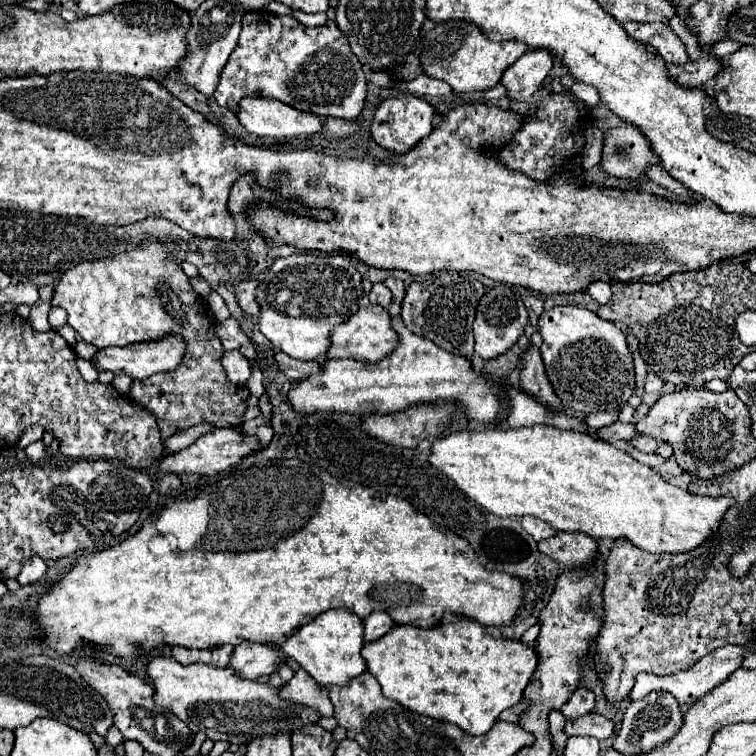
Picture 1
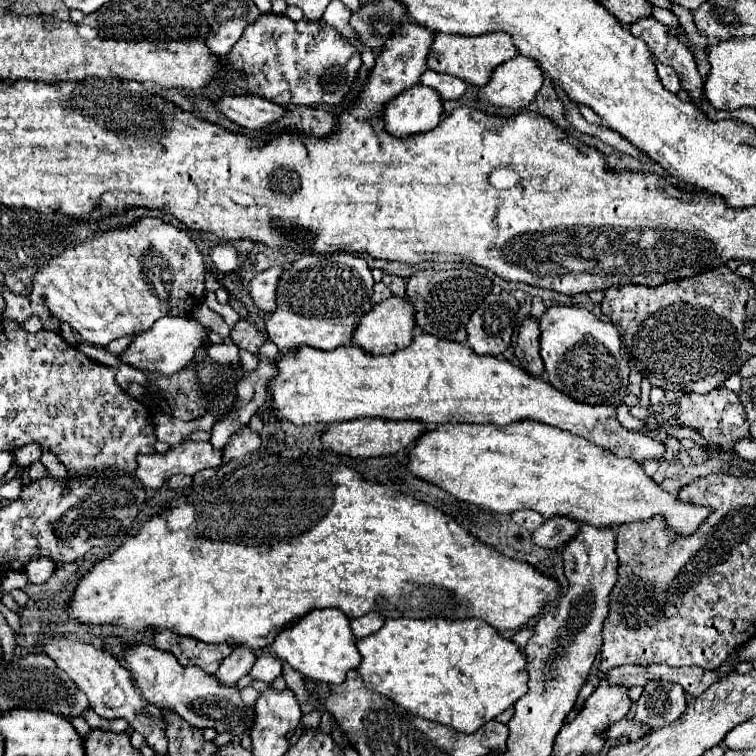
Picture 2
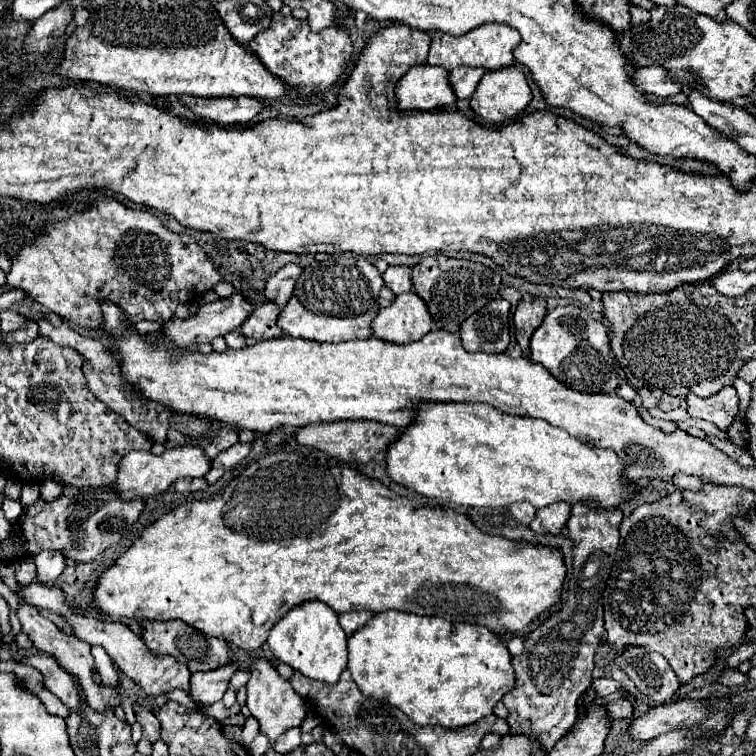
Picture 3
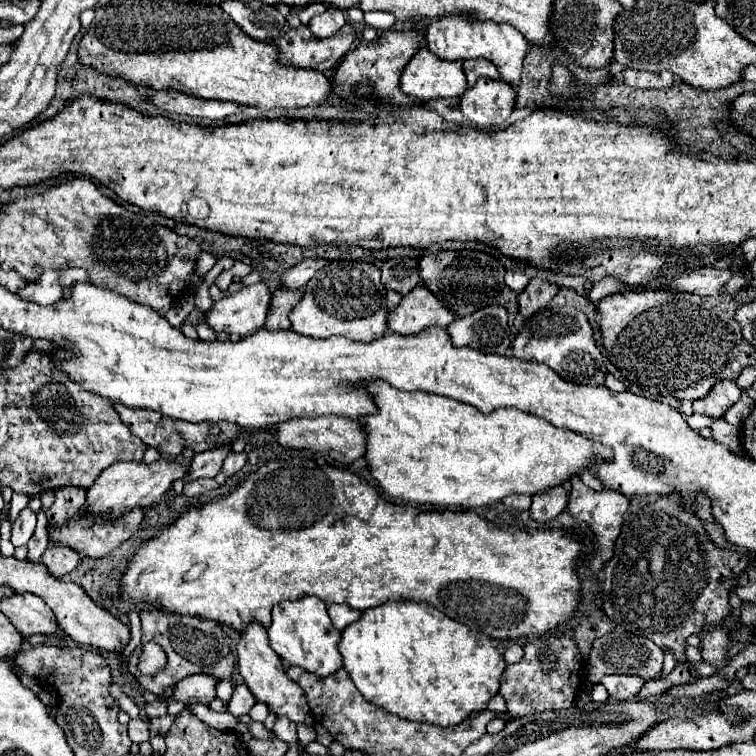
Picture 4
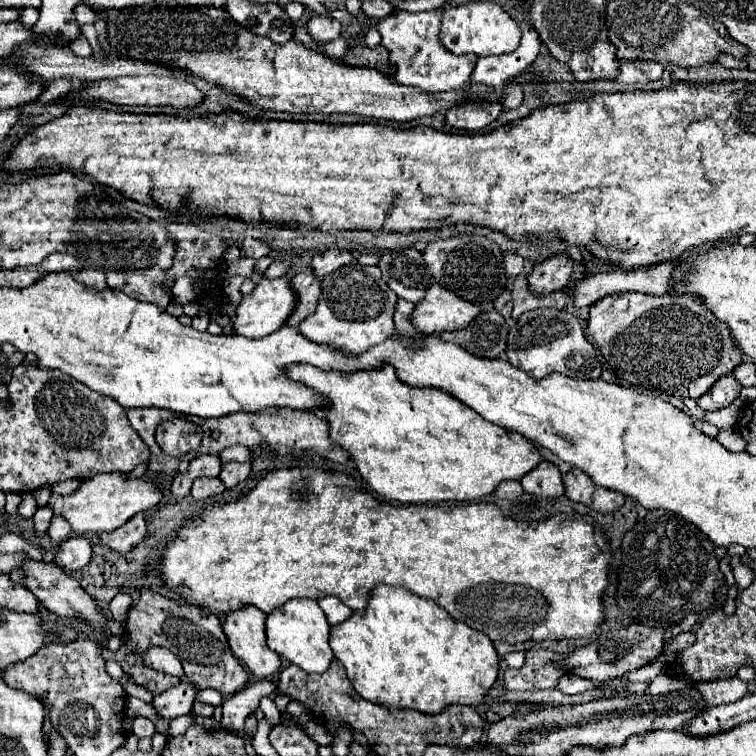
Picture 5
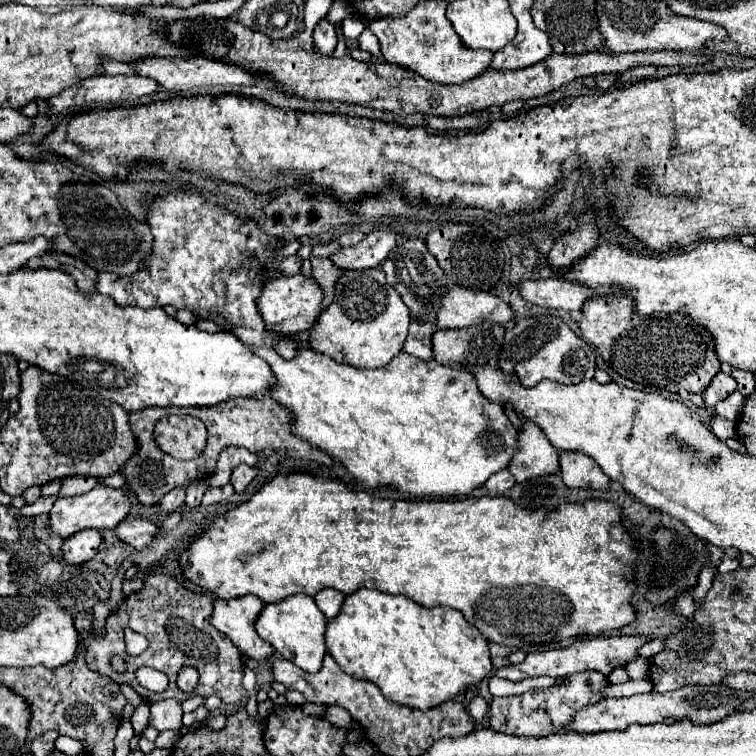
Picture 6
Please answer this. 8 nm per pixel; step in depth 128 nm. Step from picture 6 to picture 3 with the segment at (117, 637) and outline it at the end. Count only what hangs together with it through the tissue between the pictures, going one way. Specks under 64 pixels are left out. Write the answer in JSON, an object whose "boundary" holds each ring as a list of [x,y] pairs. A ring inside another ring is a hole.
{"boundary":[[[142,620],[140,624],[142,624],[142,640],[148,644],[148,648],[152,652],[164,652],[164,654],[170,654],[170,656],[178,658],[180,662],[184,662],[190,668],[192,674],[220,668],[220,666],[224,666],[232,660],[232,650],[224,640],[208,638],[202,632],[196,632],[194,628],[184,624],[182,620],[172,620],[172,622],[170,620],[168,622]]]}

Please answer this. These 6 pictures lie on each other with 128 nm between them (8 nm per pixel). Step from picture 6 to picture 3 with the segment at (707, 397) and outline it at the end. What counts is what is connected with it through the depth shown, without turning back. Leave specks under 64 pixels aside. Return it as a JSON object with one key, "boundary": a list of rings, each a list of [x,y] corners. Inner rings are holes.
{"boundary":[[[724,386],[718,394],[710,398],[698,398],[694,394],[688,394],[686,402],[690,416],[712,422],[722,432],[726,432],[738,416],[738,394],[732,386]]]}

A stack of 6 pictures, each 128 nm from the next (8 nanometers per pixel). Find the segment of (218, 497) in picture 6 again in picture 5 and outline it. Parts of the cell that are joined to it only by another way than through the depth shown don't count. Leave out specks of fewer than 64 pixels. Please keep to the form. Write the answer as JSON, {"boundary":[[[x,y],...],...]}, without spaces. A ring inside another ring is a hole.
{"boundary":[[[196,478],[192,484],[192,496],[194,498],[208,498],[214,494],[222,494],[224,484],[218,478]]]}

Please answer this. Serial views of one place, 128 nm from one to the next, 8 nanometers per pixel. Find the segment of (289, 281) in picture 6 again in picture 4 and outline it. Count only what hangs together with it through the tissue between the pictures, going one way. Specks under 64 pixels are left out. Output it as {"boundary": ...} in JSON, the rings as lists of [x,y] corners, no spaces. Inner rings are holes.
{"boundary":[[[258,282],[244,286],[240,292],[220,298],[204,314],[204,322],[214,332],[228,332],[248,336],[264,326],[270,304],[270,290]]]}

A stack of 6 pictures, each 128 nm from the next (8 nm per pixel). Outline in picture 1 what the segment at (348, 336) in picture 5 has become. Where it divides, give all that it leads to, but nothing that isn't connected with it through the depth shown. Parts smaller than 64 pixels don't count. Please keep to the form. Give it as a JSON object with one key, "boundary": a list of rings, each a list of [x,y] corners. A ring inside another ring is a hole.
{"boundary":[[[308,252],[308,254],[292,254],[288,258],[276,258],[268,272],[264,272],[256,288],[256,302],[260,304],[258,314],[258,330],[282,352],[296,360],[316,360],[328,350],[328,332],[348,320],[352,314],[358,312],[360,304],[364,302],[362,292],[362,278],[356,266],[350,262],[348,254],[322,254],[322,252]]]}

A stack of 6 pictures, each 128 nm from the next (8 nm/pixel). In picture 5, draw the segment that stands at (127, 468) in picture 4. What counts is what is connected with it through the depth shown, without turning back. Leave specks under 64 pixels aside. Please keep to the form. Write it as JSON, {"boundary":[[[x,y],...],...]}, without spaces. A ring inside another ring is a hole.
{"boundary":[[[108,472],[108,474],[96,474],[90,480],[84,480],[80,488],[70,496],[52,494],[48,506],[52,508],[54,514],[60,514],[70,522],[72,532],[98,534],[98,532],[112,532],[114,528],[120,528],[134,514],[156,506],[162,500],[162,496],[164,496],[162,486],[148,476],[134,478],[122,472]]]}

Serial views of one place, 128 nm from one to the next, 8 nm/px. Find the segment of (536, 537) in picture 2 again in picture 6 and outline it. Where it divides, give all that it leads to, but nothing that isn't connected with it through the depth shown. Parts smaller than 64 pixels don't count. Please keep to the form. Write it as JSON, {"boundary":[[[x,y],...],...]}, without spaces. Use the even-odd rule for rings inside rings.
{"boundary":[[[524,424],[518,432],[518,444],[520,448],[508,468],[518,482],[556,474],[558,454],[554,452],[552,444],[544,440],[544,432],[540,432],[540,428],[534,424]]]}

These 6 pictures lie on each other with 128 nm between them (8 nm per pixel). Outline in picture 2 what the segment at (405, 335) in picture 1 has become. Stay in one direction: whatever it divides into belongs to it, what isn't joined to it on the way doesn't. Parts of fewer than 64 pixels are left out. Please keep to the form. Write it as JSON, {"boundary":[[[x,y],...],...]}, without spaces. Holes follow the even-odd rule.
{"boundary":[[[426,332],[412,338],[412,344],[390,356],[368,356],[356,346],[340,346],[332,352],[320,352],[316,348],[298,348],[296,352],[278,358],[278,376],[268,384],[274,394],[276,416],[286,418],[292,424],[330,424],[356,418],[386,418],[386,420],[418,420],[426,426],[436,426],[444,422],[474,422],[474,424],[496,424],[506,426],[518,420],[536,420],[560,430],[582,436],[616,456],[632,458],[642,464],[646,458],[660,460],[664,444],[648,436],[626,430],[616,420],[616,406],[590,406],[576,404],[556,392],[546,380],[534,380],[520,366],[508,360],[498,360],[494,356],[478,356],[466,344],[452,344],[450,340],[440,340],[428,336]]]}

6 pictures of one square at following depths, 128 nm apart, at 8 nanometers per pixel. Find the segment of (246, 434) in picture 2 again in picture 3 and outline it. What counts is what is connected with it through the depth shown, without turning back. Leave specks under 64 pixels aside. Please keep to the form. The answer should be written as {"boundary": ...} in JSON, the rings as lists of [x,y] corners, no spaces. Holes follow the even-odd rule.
{"boundary":[[[248,442],[248,444],[234,444],[232,448],[228,448],[228,450],[224,450],[224,452],[220,452],[214,460],[212,460],[212,470],[204,476],[206,480],[208,480],[208,484],[214,484],[226,470],[230,470],[234,464],[238,464],[242,458],[246,458],[246,454],[250,452],[250,448],[252,448],[252,444]]]}

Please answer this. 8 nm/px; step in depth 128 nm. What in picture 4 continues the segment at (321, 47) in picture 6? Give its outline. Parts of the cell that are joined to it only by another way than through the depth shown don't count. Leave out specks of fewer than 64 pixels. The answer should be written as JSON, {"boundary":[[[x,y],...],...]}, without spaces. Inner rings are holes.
{"boundary":[[[328,8],[324,14],[314,16],[314,18],[310,20],[308,28],[314,32],[314,36],[326,38],[326,36],[336,34],[344,24],[346,24],[344,12],[342,12],[342,10],[336,10],[336,8]]]}

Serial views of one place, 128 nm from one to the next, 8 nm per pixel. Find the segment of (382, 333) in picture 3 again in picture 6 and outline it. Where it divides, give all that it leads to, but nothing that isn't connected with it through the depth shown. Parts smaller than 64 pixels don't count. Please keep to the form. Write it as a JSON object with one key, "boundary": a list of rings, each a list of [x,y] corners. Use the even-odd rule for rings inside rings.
{"boundary":[[[450,288],[436,312],[438,328],[468,328],[480,322],[506,324],[514,318],[510,304],[490,292],[472,292],[468,288]]]}

